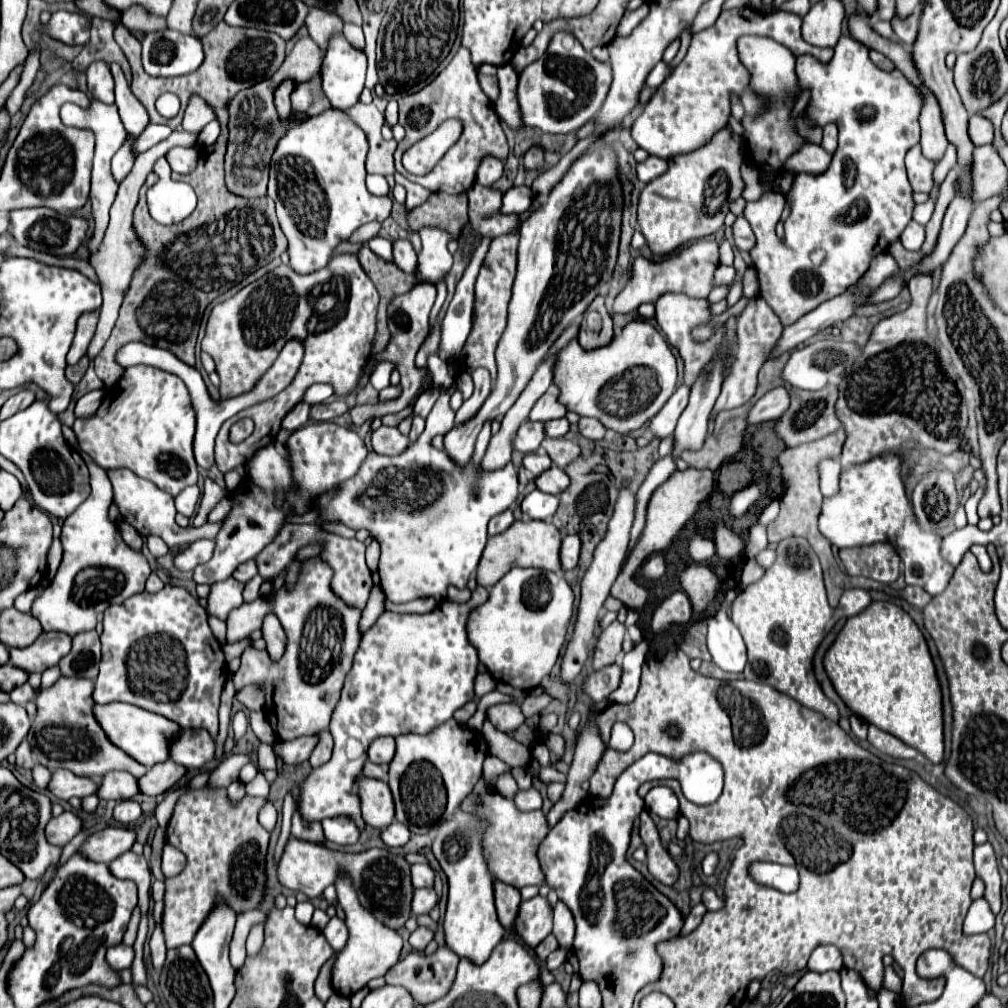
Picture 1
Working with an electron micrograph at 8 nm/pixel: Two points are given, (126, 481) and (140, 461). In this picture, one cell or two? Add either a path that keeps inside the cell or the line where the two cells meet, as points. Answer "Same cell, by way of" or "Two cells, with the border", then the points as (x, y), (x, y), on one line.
Two cells, with the border (107, 471), (114, 468), (128, 468), (128, 470), (137, 474), (140, 478), (153, 482), (160, 490), (164, 490), (170, 496), (175, 497)

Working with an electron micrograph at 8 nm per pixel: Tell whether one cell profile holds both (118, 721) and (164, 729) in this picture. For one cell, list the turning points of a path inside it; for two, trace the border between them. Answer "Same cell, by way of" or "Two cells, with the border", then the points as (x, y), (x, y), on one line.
Same cell, by way of (141, 721)

